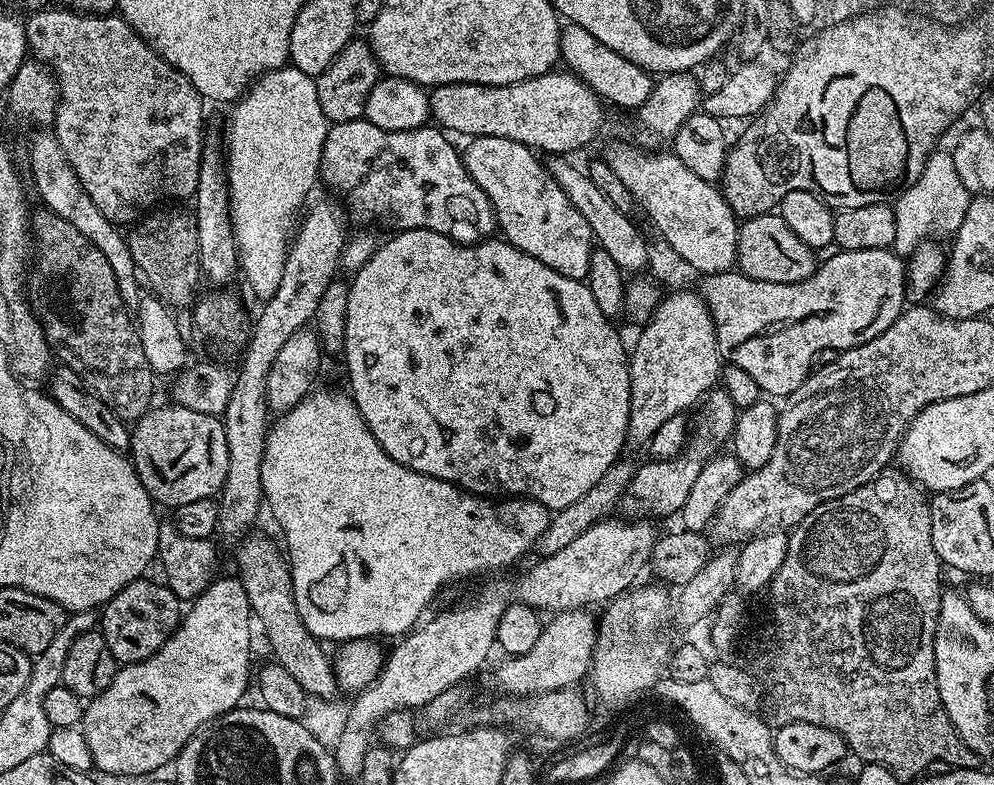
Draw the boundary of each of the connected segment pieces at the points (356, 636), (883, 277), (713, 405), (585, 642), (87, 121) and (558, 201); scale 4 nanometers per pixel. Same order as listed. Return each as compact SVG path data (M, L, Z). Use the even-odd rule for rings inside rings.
M313 390L304 399L299 400L293 408L277 415L271 421L268 437L264 439L264 457L262 458L262 490L266 508L272 511L274 519L280 523L284 531L283 543L286 545L286 559L292 569L292 585L294 586L294 602L298 606L298 614L302 622L306 622L306 630L314 634L321 642L336 640L367 640L380 636L403 637L413 631L421 623L428 603L447 586L451 580L464 580L467 576L476 576L479 572L492 572L495 568L508 568L515 560L520 560L528 551L537 547L550 519L549 509L543 508L536 500L527 498L508 498L497 502L492 498L477 496L461 490L457 485L416 472L412 468L402 466L370 434L370 426L362 418L358 406L351 395L344 392L319 392Z
M879 248L878 250L850 250L849 252L843 250L836 250L831 253L832 257L828 261L821 263L810 278L806 278L802 282L794 282L793 284L779 284L778 282L758 282L754 278L745 276L739 270L729 270L726 272L718 272L712 275L705 275L703 277L704 285L699 286L698 292L703 297L710 312L712 313L713 322L716 324L717 334L717 349L720 351L721 357L729 365L740 367L746 373L754 378L761 393L767 394L769 397L786 398L794 390L798 390L798 386L802 386L802 382L808 379L810 373L813 371L815 365L815 355L818 350L827 347L836 347L841 350L846 348L857 348L859 344L870 342L874 338L878 338L878 334L882 334L882 330L886 330L892 323L900 316L906 307L904 299L904 286L906 281L906 264L901 257L897 256L895 252Z
M712 390L704 396L702 403L695 409L696 425L690 428L690 439L684 445L684 451L672 460L656 460L652 464L640 464L637 467L632 484L627 490L629 497L636 499L636 508L641 517L657 518L668 516L671 512L679 513L684 503L690 498L694 482L708 460L712 459L725 447L726 441L736 429L738 409L730 395L723 390Z
M588 608L555 613L553 621L544 625L542 634L538 634L538 643L530 650L530 654L503 661L505 664L496 672L496 684L501 688L500 692L509 697L523 697L579 685L579 680L589 675L592 647L596 645L598 620L590 613Z
M45 6L35 9L29 16L32 17L27 17L24 26L28 39L28 51L35 59L50 62L52 71L56 73L56 85L60 87L60 101L56 107L54 131L70 166L74 166L74 174L78 174L78 182L82 182L86 194L90 194L90 202L94 202L94 206L98 206L98 210L102 210L102 214L106 214L108 220L132 222L161 202L184 202L180 200L186 199L187 196L188 199L195 197L198 170L206 147L206 141L204 141L206 104L200 91L177 68L170 66L170 62L163 60L119 14L94 16L91 12L75 12L72 8Z
M477 136L467 144L468 149L462 152L464 168L492 203L499 231L508 243L566 278L587 281L594 247L590 222L574 210L574 202L554 182L545 161L533 149L510 138Z

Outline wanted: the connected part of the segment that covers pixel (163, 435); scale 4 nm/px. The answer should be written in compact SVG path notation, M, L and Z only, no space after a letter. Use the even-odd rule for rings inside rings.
M171 403L151 407L133 423L130 459L153 503L175 510L190 502L209 500L223 488L229 470L229 451L223 421L210 414Z

